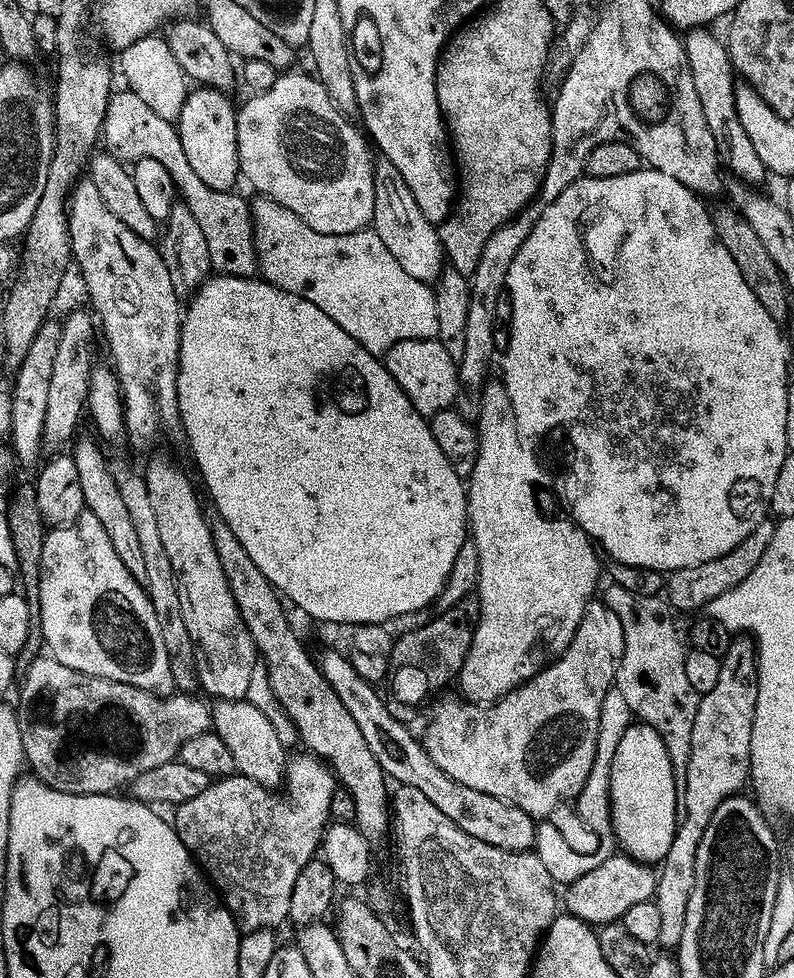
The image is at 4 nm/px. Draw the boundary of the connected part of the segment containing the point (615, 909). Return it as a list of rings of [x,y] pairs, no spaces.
[[[613,854],[602,860],[594,870],[582,874],[582,878],[567,885],[562,896],[562,904],[567,915],[576,916],[593,926],[615,924],[623,921],[626,910],[630,906],[638,906],[638,902],[653,899],[656,894],[656,872],[642,860],[636,860],[627,854]]]

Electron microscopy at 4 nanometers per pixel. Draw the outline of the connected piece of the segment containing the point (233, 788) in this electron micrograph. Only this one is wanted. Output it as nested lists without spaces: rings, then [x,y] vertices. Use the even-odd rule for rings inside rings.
[[[303,754],[304,756],[296,756],[287,761],[286,775],[282,785],[282,793],[271,788],[263,788],[258,782],[254,782],[250,778],[239,774],[228,775],[223,778],[213,779],[207,786],[206,790],[202,790],[202,794],[190,798],[190,802],[182,802],[175,805],[176,820],[174,819],[174,827],[178,838],[186,846],[186,850],[192,856],[192,859],[200,865],[205,877],[210,881],[213,888],[216,889],[221,900],[224,901],[224,907],[227,908],[229,914],[236,920],[236,926],[241,933],[254,931],[262,931],[264,929],[276,930],[280,923],[285,923],[290,914],[290,896],[294,894],[294,884],[298,882],[298,876],[302,874],[302,870],[314,859],[318,849],[321,847],[324,839],[324,830],[330,823],[332,814],[332,799],[338,790],[338,781],[336,773],[332,771],[328,765],[320,759],[319,756],[311,754]]]

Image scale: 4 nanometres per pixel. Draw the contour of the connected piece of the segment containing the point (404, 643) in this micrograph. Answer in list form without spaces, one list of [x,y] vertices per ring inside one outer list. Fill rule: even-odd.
[[[470,595],[462,602],[443,609],[429,624],[408,632],[395,641],[392,659],[397,665],[416,664],[423,673],[432,690],[444,688],[455,681],[462,670],[462,662],[466,662],[466,654],[470,650],[470,642],[474,642],[474,630],[480,617],[480,601]]]

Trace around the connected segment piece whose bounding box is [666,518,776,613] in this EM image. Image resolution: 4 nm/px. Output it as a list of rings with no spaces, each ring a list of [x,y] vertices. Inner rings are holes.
[[[766,518],[749,536],[742,538],[742,542],[738,542],[738,546],[730,550],[730,554],[722,554],[722,558],[702,562],[702,566],[686,566],[676,572],[667,573],[666,599],[669,605],[677,613],[696,611],[699,613],[707,609],[708,604],[714,602],[714,598],[718,598],[718,594],[726,594],[734,590],[734,586],[738,586],[738,582],[742,582],[742,578],[746,578],[746,574],[750,574],[750,570],[758,566],[762,554],[766,554],[766,546],[770,546],[770,538],[774,538],[775,529],[776,524]]]

